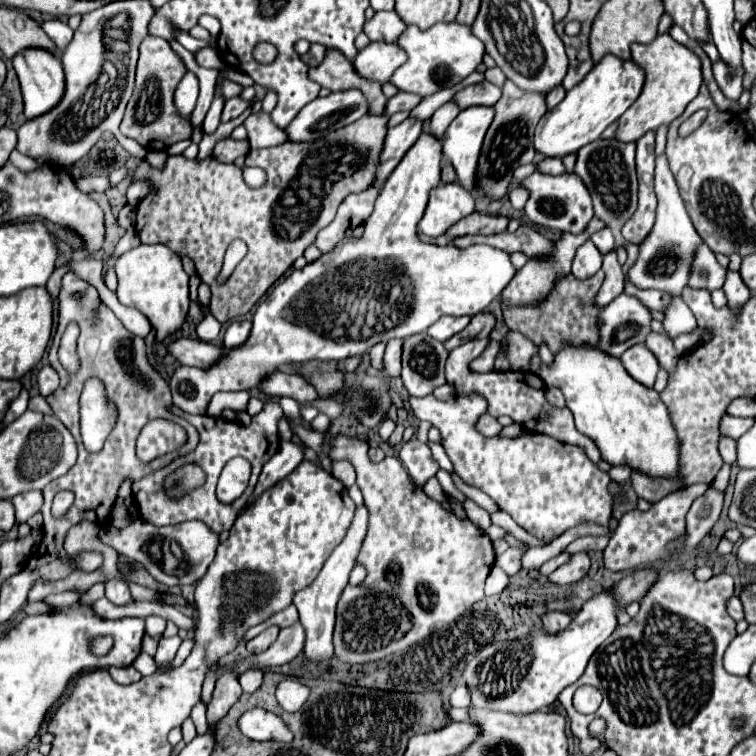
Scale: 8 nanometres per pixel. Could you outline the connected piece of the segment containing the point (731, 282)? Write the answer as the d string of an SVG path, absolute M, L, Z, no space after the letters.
M727 272L727 280L725 280L725 296L727 296L727 306L731 312L739 312L739 308L751 298L749 288L743 284L739 272Z

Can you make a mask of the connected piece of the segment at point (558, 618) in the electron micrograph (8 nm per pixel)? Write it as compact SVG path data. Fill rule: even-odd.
M547 612L543 614L543 632L559 634L571 624L571 616L565 612Z

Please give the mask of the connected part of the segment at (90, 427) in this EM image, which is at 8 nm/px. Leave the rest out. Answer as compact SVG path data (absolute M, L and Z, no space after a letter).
M90 378L80 396L80 433L89 452L99 452L116 423L116 406L107 399L103 383Z

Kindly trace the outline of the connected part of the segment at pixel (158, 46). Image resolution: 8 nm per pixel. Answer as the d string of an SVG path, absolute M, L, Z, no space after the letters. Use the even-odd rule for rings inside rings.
M167 40L155 42L155 48L143 48L143 60L151 60L151 64L137 64L139 80L135 82L133 92L135 104L127 106L121 122L121 134L137 140L147 150L167 150L171 144L191 136L191 124L177 114L173 104L173 92L185 74L185 64L171 50ZM155 60L159 60L159 64L155 64Z

